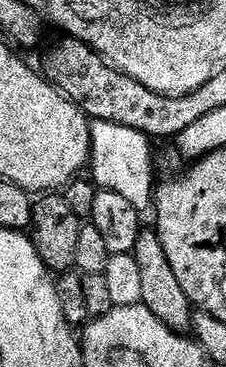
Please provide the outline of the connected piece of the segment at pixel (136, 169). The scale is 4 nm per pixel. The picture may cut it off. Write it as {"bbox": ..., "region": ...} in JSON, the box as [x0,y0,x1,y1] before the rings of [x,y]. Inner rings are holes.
{"bbox":[89,121,157,212],"region":[[[92,121],[89,174],[96,187],[125,196],[126,202],[133,204],[133,208],[140,212],[150,211],[157,182],[157,178],[151,175],[151,146],[152,139],[133,128],[125,128],[112,122]]]}

